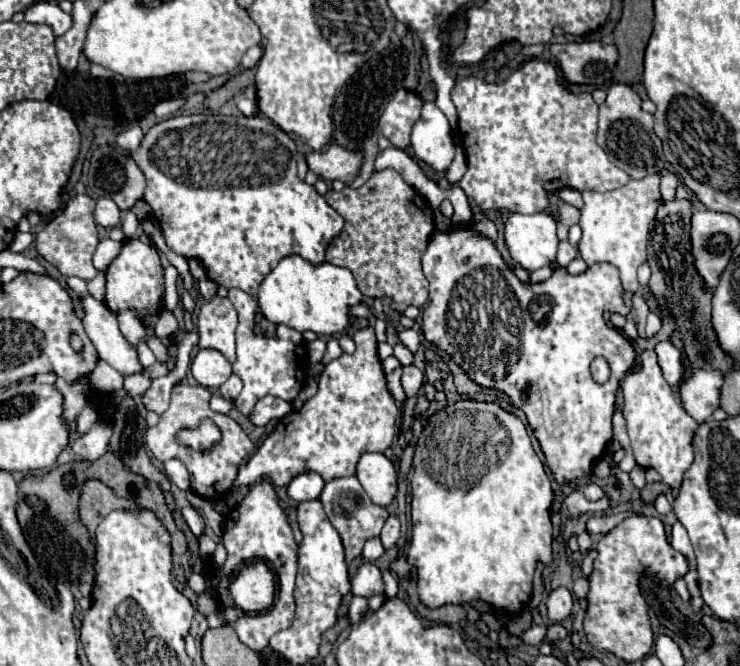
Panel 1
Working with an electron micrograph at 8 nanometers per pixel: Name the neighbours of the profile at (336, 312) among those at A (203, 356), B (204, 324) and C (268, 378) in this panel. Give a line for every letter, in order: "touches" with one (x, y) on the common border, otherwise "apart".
A: apart
B: apart
C: touches (290, 327)

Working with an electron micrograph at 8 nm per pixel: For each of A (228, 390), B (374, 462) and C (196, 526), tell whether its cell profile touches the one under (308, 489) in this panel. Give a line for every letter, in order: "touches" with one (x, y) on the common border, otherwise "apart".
A: apart
B: apart
C: apart

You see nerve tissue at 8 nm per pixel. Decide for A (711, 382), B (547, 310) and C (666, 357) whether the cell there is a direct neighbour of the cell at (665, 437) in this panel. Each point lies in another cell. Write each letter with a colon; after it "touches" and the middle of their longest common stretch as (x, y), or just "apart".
A: touches (690, 414)
B: touches (631, 369)
C: touches (662, 372)

